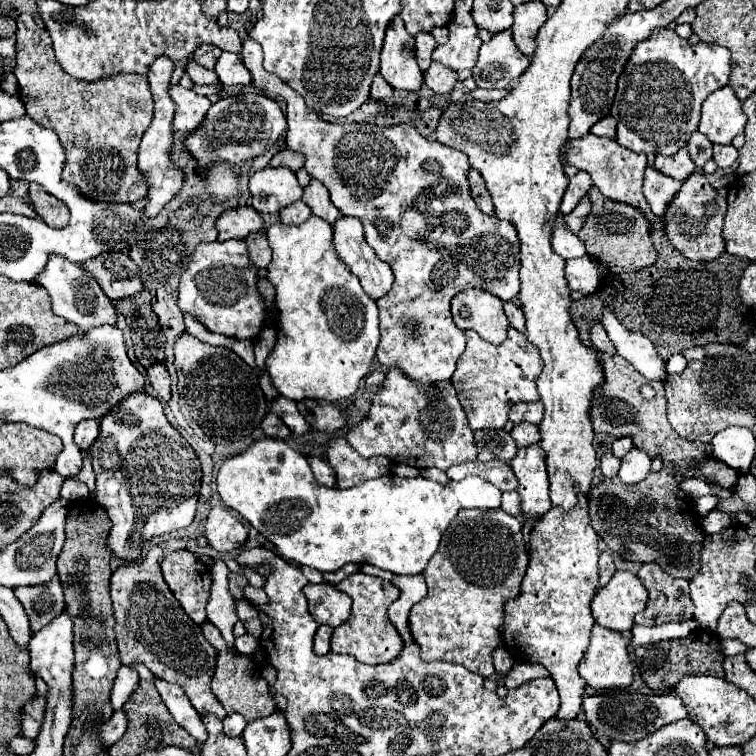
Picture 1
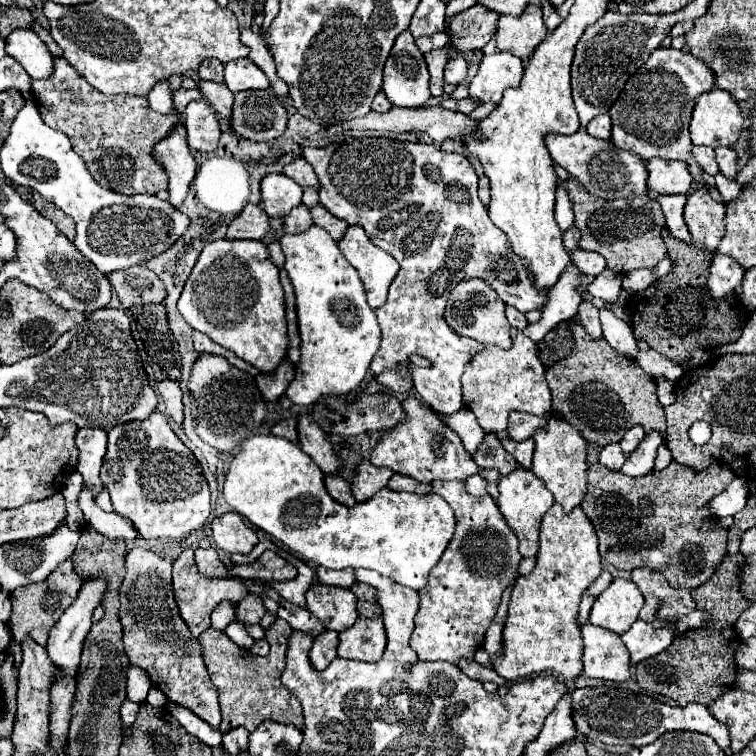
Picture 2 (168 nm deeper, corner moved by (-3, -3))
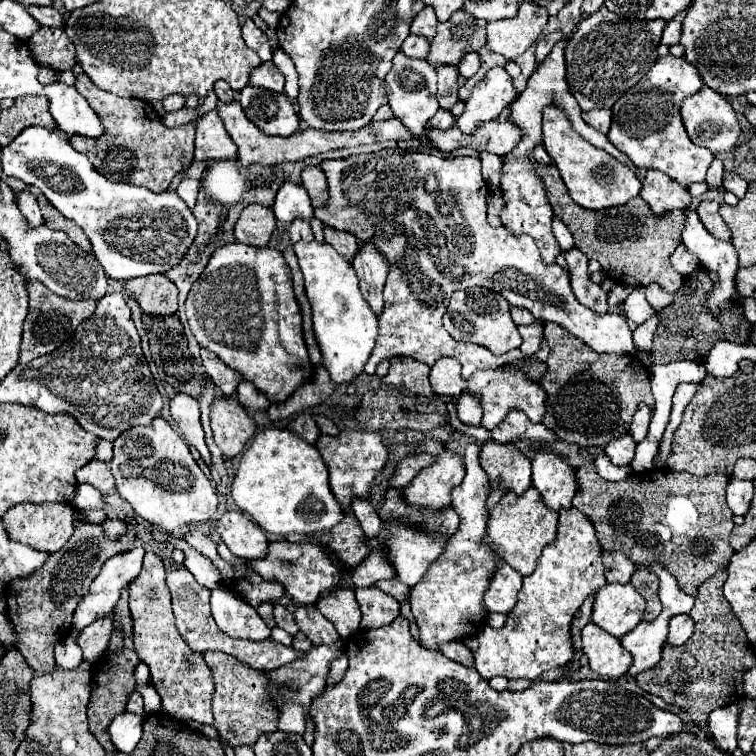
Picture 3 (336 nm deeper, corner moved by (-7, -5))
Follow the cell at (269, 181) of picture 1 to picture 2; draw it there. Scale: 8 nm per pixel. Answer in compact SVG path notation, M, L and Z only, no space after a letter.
M268 174L262 180L262 202L260 204L268 216L284 218L292 208L302 204L302 186L298 186L298 182L294 182L286 174Z

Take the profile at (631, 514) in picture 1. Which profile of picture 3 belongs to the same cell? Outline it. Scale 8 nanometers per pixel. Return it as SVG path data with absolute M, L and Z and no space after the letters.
M592 462L582 464L576 468L576 496L572 498L572 506L578 508L588 516L596 530L596 538L604 550L620 550L634 564L650 564L650 562L662 562L678 580L680 588L696 596L698 586L714 576L720 568L726 568L734 550L730 546L730 532L734 528L730 508L726 506L724 490L726 490L728 478L722 474L712 476L694 476L688 472L674 472L666 468L648 470L642 474L632 474L622 482L608 482L598 476L596 466Z

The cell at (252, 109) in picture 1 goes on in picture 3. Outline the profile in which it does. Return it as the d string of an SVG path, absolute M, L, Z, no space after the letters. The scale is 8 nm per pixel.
M246 86L240 90L238 102L244 108L248 120L270 136L288 138L298 130L300 118L284 94L258 86Z

